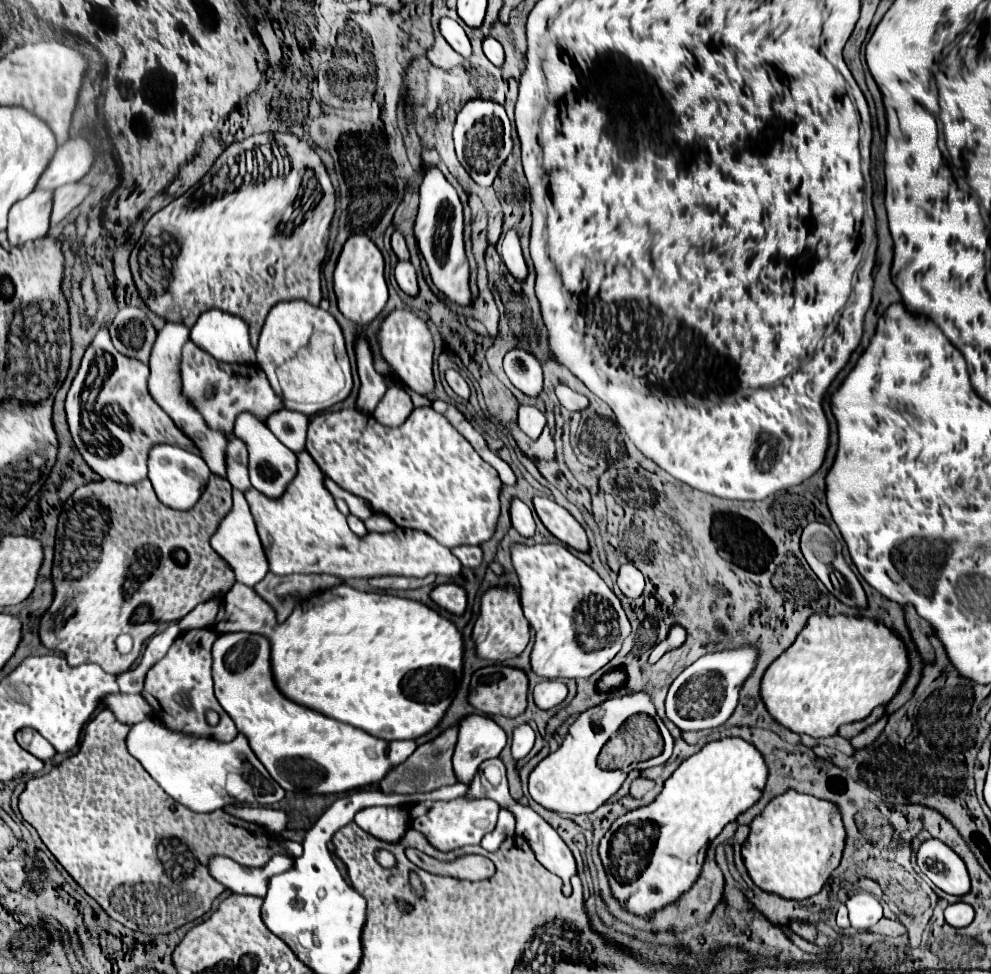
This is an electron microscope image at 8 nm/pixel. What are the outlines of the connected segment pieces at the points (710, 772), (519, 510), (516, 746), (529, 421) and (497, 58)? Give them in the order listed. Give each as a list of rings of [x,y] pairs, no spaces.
[[[722,738],[716,742],[708,742],[700,752],[686,758],[672,776],[664,782],[662,792],[656,796],[652,804],[630,810],[614,820],[612,828],[602,836],[598,854],[602,862],[610,862],[610,890],[612,896],[620,902],[626,912],[632,912],[644,920],[650,920],[654,912],[664,906],[674,904],[700,876],[702,862],[706,858],[706,850],[710,842],[722,832],[722,828],[736,820],[740,812],[750,808],[762,796],[762,788],[768,778],[768,768],[752,748],[752,744],[740,738]]]
[[[512,498],[512,502],[510,502],[510,520],[512,520],[512,526],[522,536],[532,536],[534,534],[536,526],[534,526],[532,512],[520,498]]]
[[[522,724],[518,728],[514,728],[514,734],[512,734],[512,758],[514,760],[520,760],[524,758],[530,748],[534,746],[534,730],[528,726],[528,724]]]
[[[520,406],[520,410],[518,410],[518,428],[530,440],[536,440],[540,436],[540,432],[542,432],[544,426],[546,426],[544,412],[540,412],[534,406]]]
[[[488,36],[488,38],[484,40],[482,48],[484,48],[486,58],[488,58],[494,66],[502,66],[502,64],[504,64],[504,48],[502,48],[502,44],[500,44],[498,40],[494,40],[492,36]]]

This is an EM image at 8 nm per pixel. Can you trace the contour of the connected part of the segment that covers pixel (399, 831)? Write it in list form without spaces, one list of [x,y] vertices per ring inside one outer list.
[[[404,804],[364,808],[354,816],[354,822],[372,836],[380,836],[380,840],[400,840],[408,830],[408,812],[404,808]]]

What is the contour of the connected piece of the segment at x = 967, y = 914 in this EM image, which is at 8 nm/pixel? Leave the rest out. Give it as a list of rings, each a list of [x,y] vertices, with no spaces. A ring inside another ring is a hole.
[[[956,902],[956,904],[950,904],[944,910],[944,916],[946,916],[946,922],[950,926],[962,928],[962,926],[968,926],[974,920],[974,908],[966,902]]]

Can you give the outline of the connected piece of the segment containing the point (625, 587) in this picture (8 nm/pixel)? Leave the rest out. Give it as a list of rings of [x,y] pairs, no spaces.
[[[624,562],[618,570],[618,586],[628,598],[636,598],[644,590],[644,576],[632,562]]]

